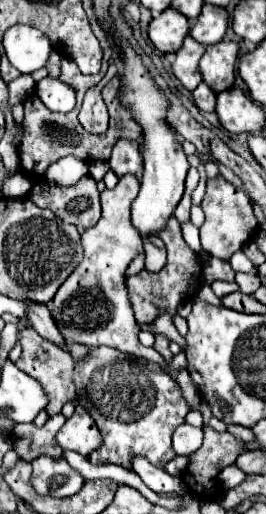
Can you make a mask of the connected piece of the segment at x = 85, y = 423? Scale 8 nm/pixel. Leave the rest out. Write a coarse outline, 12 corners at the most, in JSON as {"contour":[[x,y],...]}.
{"contour":[[76,405],[58,431],[62,449],[90,455],[102,435],[94,419]]}

